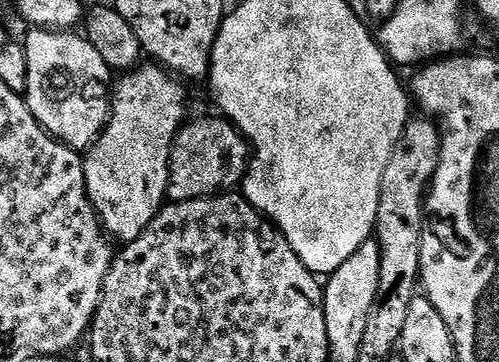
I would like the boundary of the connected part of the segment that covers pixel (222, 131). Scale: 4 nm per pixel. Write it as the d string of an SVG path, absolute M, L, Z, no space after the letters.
M222 116L188 120L171 144L171 174L167 176L167 197L171 201L192 201L231 191L247 176L249 145L242 133Z

